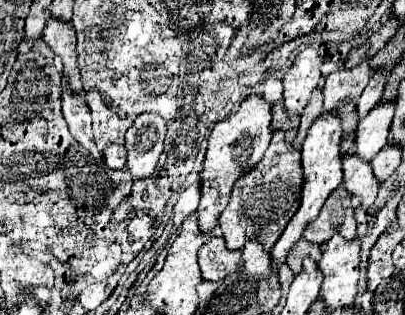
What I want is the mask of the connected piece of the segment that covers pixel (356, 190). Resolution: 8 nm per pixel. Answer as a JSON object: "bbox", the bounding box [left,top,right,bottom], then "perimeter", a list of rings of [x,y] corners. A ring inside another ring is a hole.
{"bbox":[342,156,378,210],"perimeter":[[[356,156],[344,158],[344,184],[342,186],[360,202],[360,208],[364,210],[372,206],[378,194],[378,182],[372,174],[370,162],[364,162]]]}

